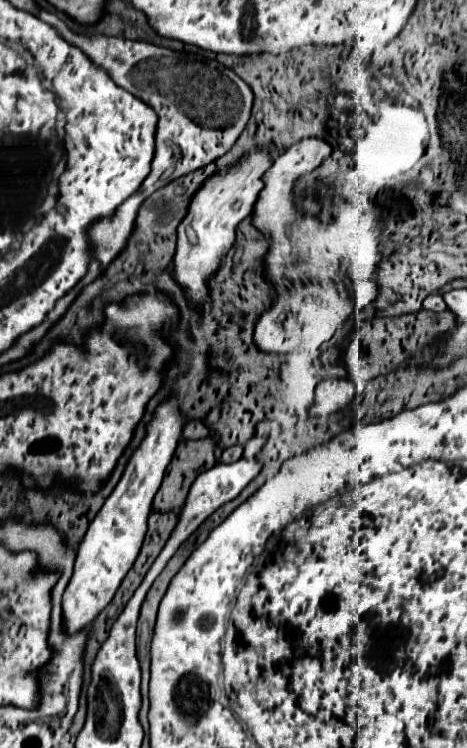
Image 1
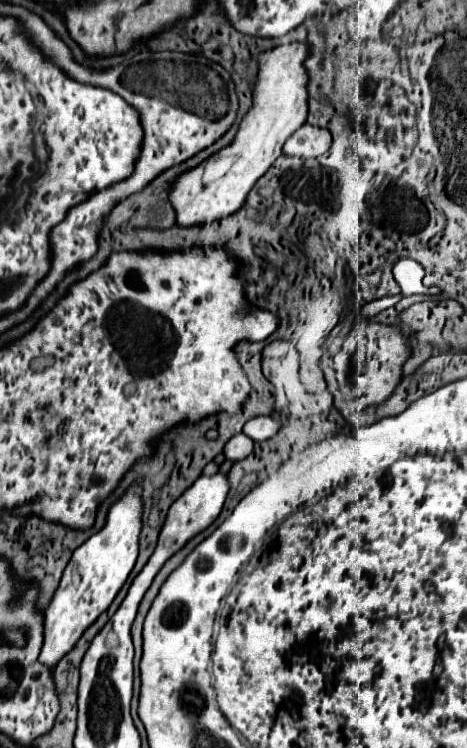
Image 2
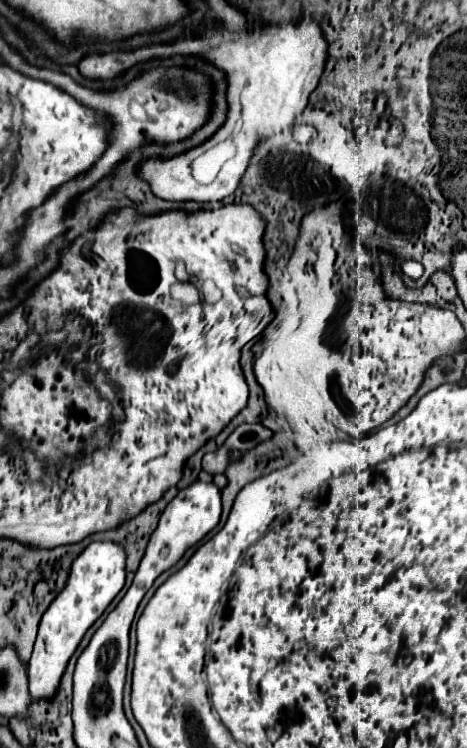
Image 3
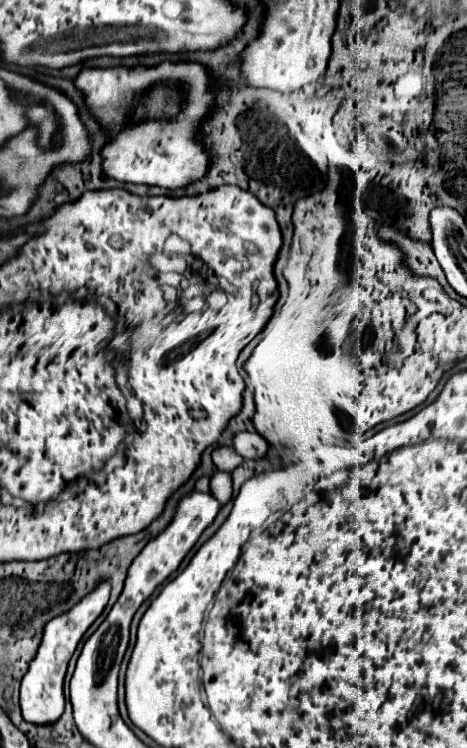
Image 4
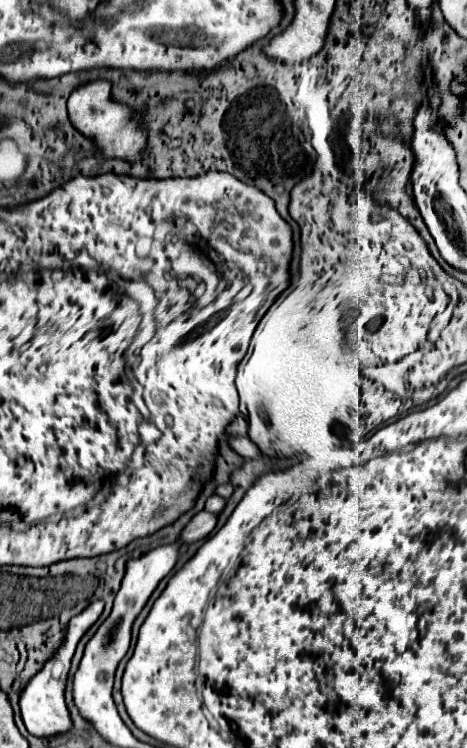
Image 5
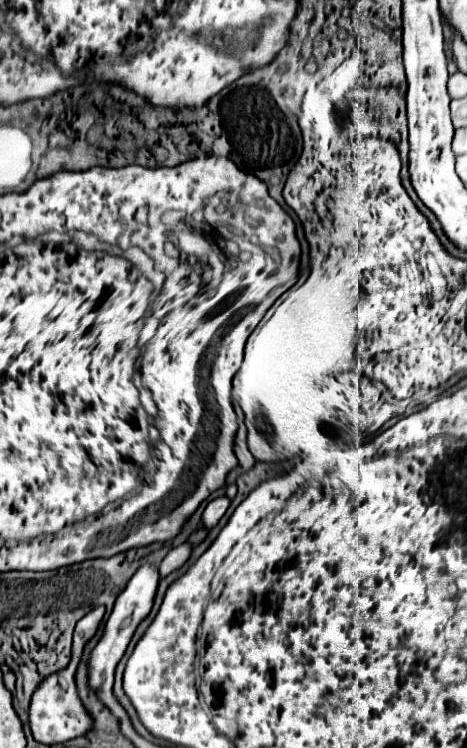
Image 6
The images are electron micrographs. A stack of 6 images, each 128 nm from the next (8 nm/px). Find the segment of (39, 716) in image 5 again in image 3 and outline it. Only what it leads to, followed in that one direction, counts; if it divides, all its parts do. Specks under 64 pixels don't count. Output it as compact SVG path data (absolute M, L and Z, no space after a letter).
M92 542L74 560L72 572L68 574L68 584L60 590L40 620L34 652L28 660L30 692L36 700L54 696L64 668L70 656L76 652L82 636L122 590L126 580L126 558L126 550L120 542Z

